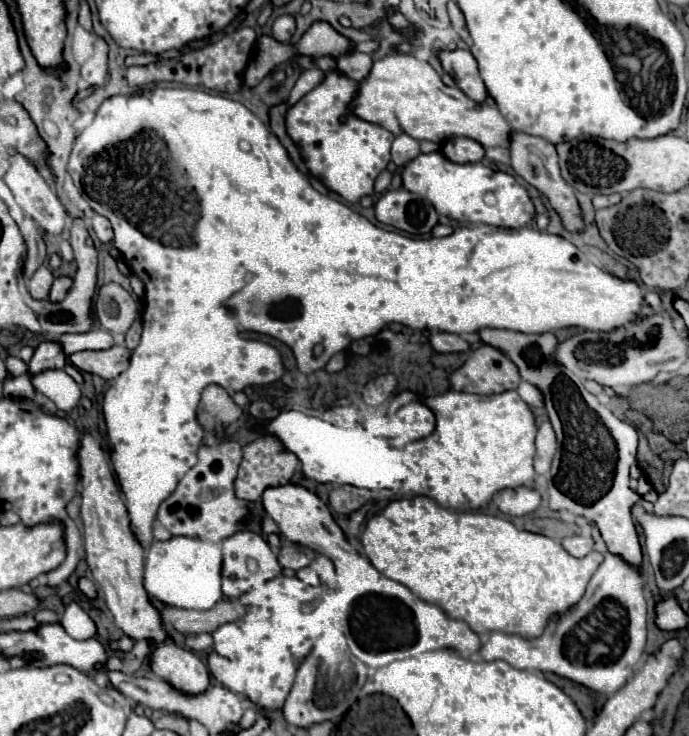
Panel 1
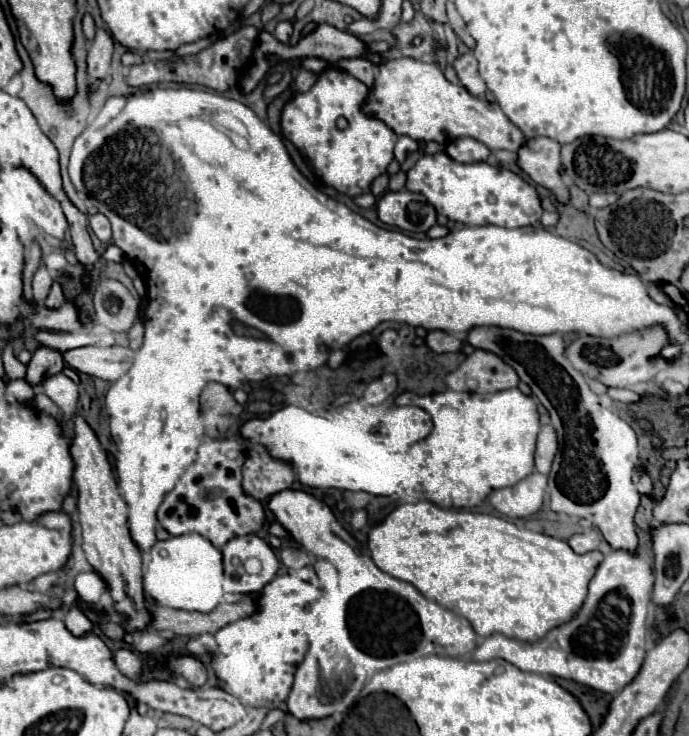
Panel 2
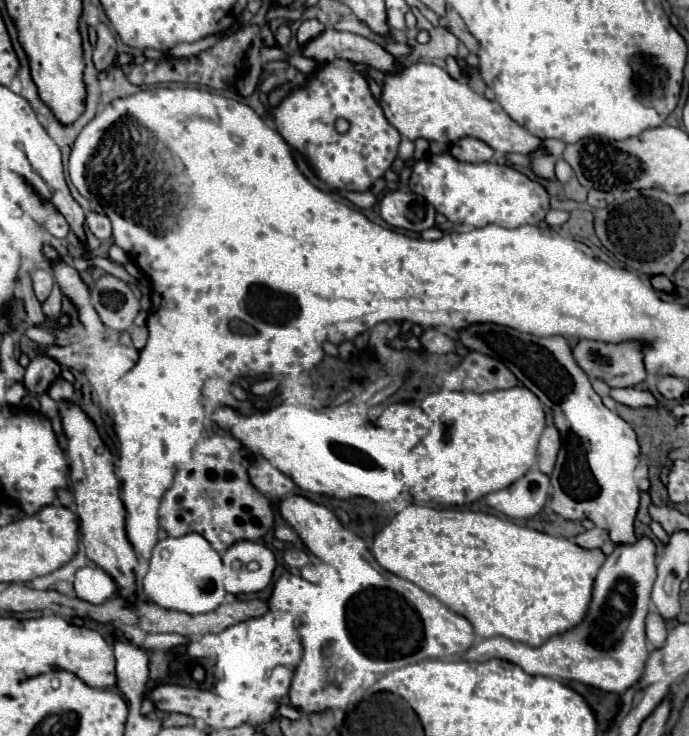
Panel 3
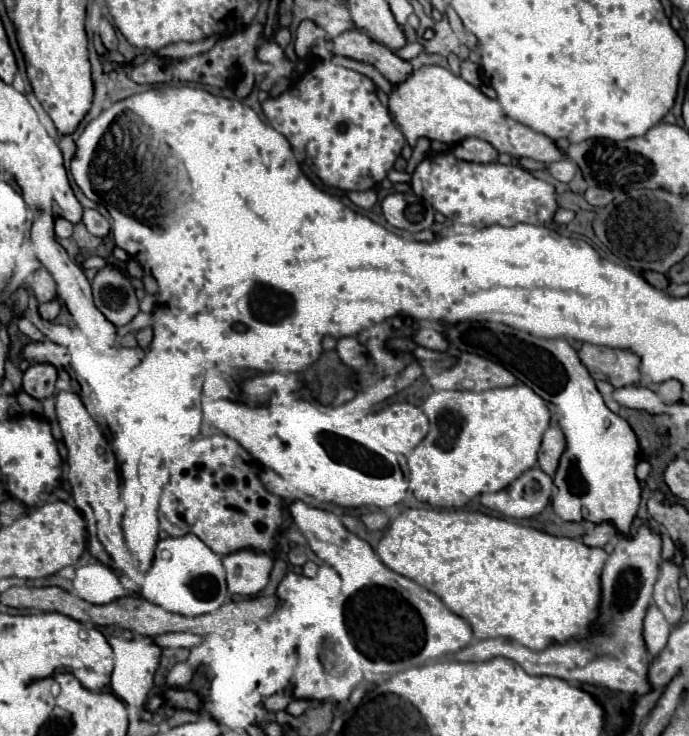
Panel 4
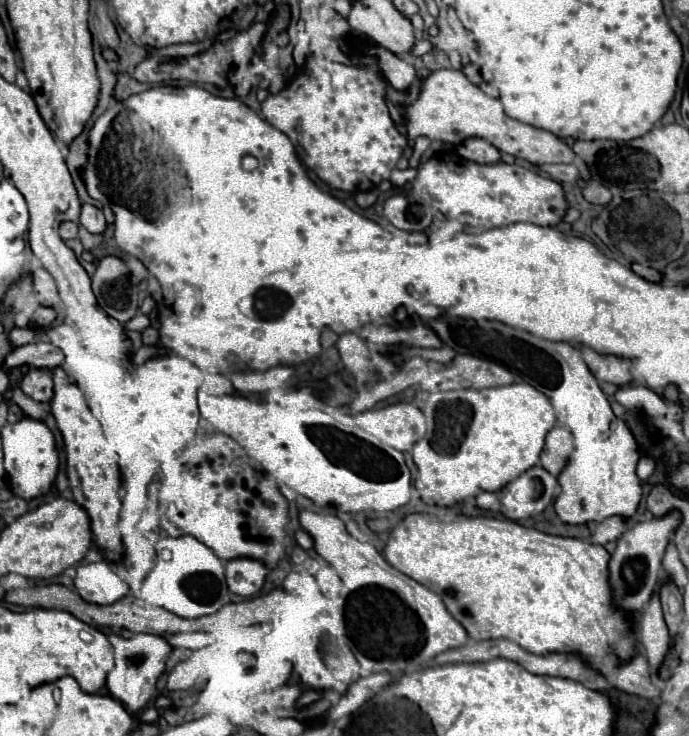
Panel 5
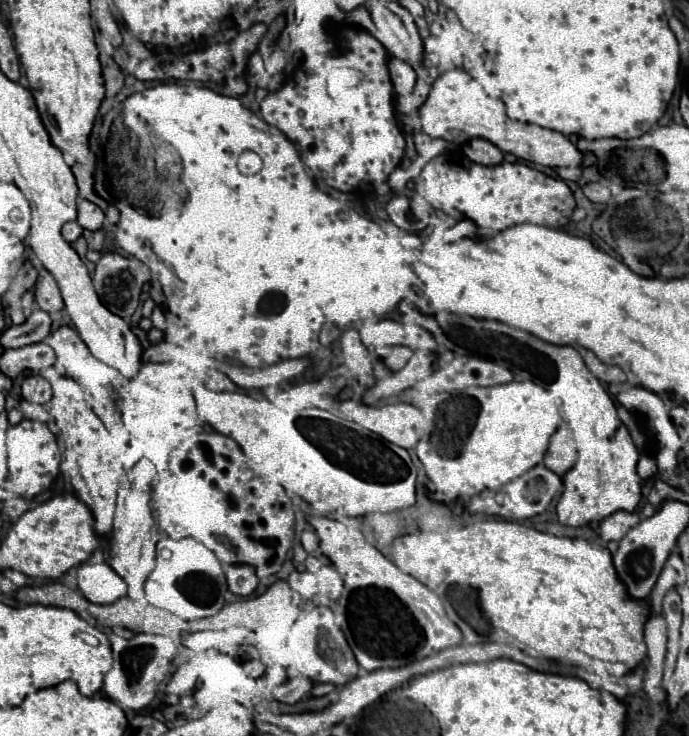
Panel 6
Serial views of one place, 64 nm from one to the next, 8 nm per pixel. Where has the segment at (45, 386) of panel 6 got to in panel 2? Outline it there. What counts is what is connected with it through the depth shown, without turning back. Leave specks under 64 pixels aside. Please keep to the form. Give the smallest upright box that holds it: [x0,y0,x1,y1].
[26,348,64,386]

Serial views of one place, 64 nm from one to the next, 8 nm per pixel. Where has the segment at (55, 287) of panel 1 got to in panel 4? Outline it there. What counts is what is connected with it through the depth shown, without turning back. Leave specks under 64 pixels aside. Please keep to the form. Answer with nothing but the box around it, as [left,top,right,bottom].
[38,300,60,320]

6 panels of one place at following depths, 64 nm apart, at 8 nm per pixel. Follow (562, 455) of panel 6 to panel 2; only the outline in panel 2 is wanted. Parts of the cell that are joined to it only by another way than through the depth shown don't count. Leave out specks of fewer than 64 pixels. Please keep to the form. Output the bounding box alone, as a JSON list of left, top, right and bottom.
[536,424,558,474]

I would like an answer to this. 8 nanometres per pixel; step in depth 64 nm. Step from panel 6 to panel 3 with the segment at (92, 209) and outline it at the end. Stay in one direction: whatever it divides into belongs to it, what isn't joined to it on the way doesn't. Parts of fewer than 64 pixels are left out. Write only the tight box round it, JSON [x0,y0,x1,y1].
[86,212,112,240]

